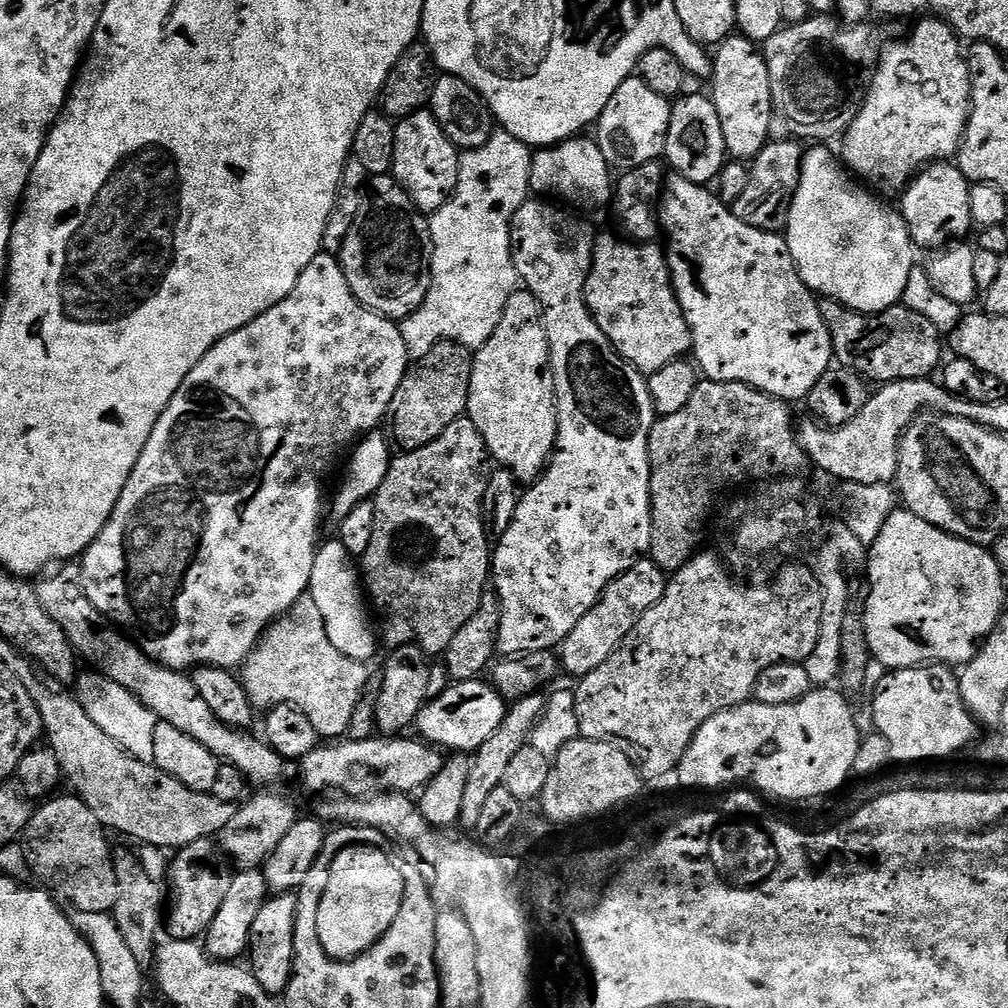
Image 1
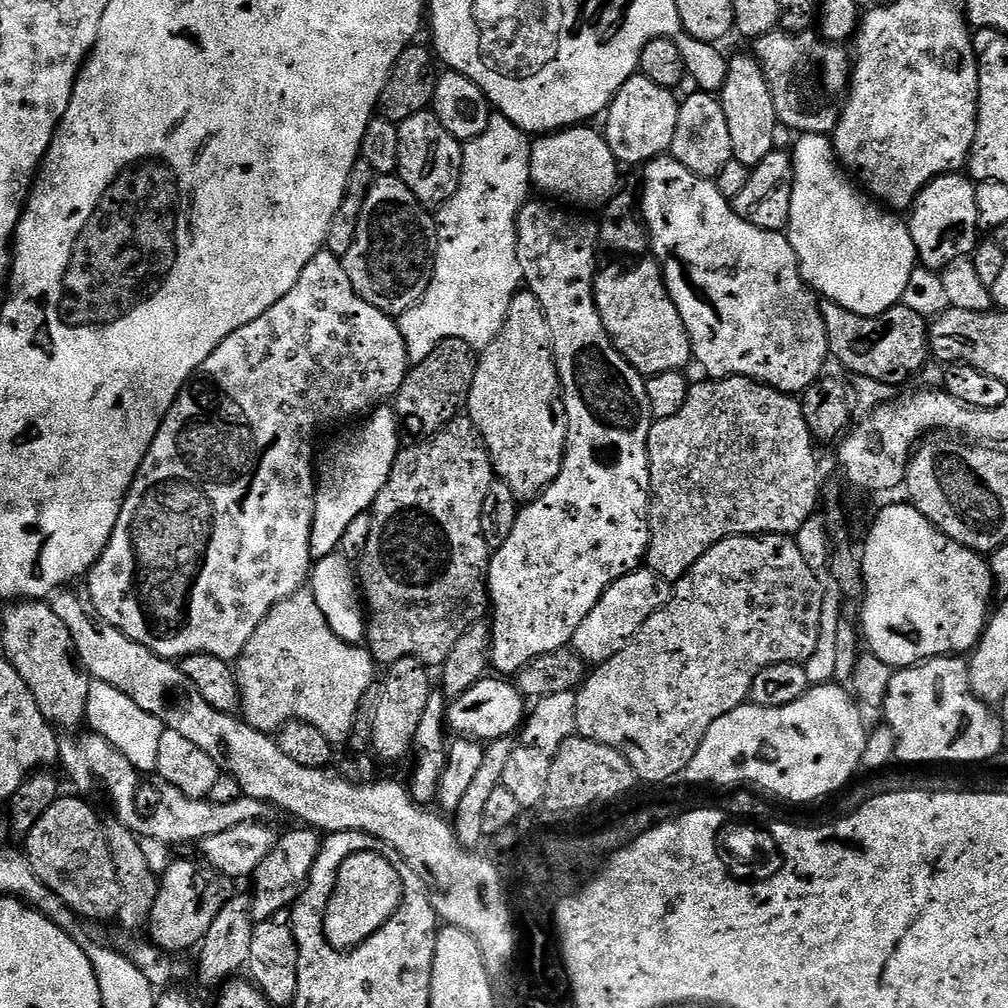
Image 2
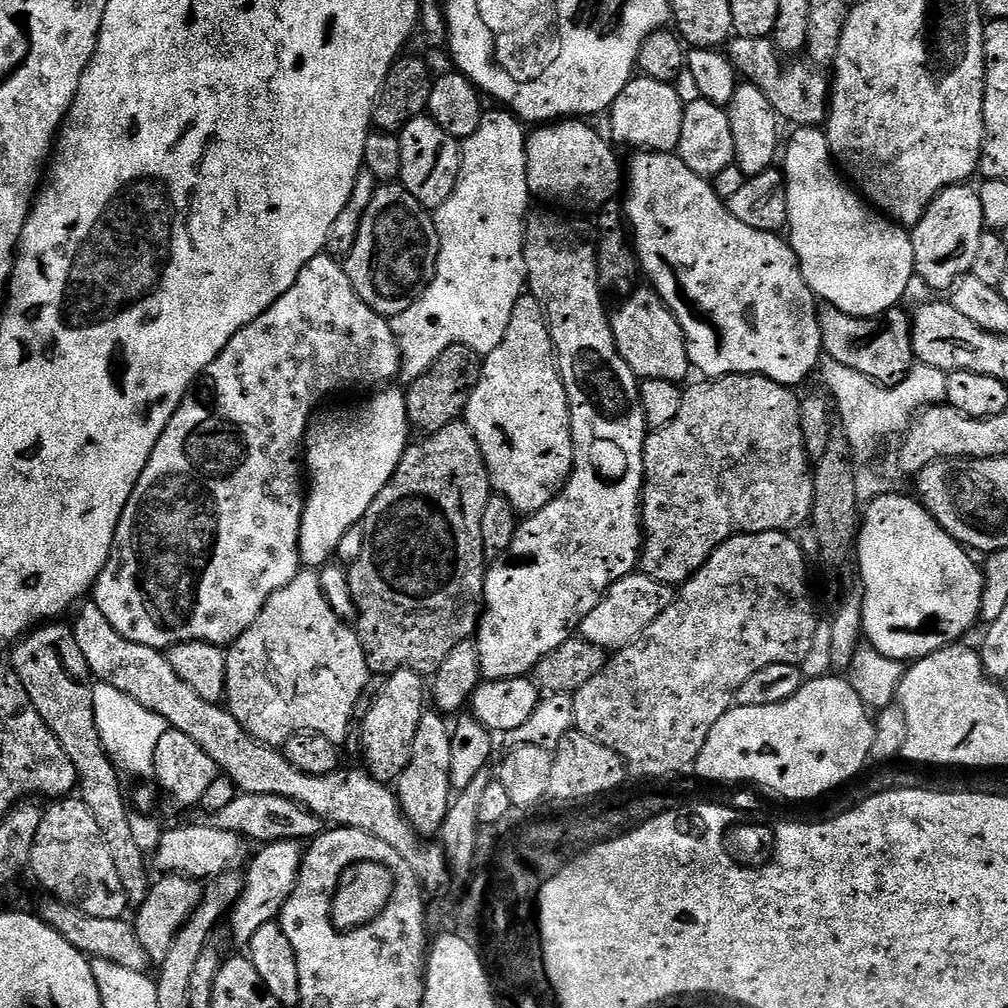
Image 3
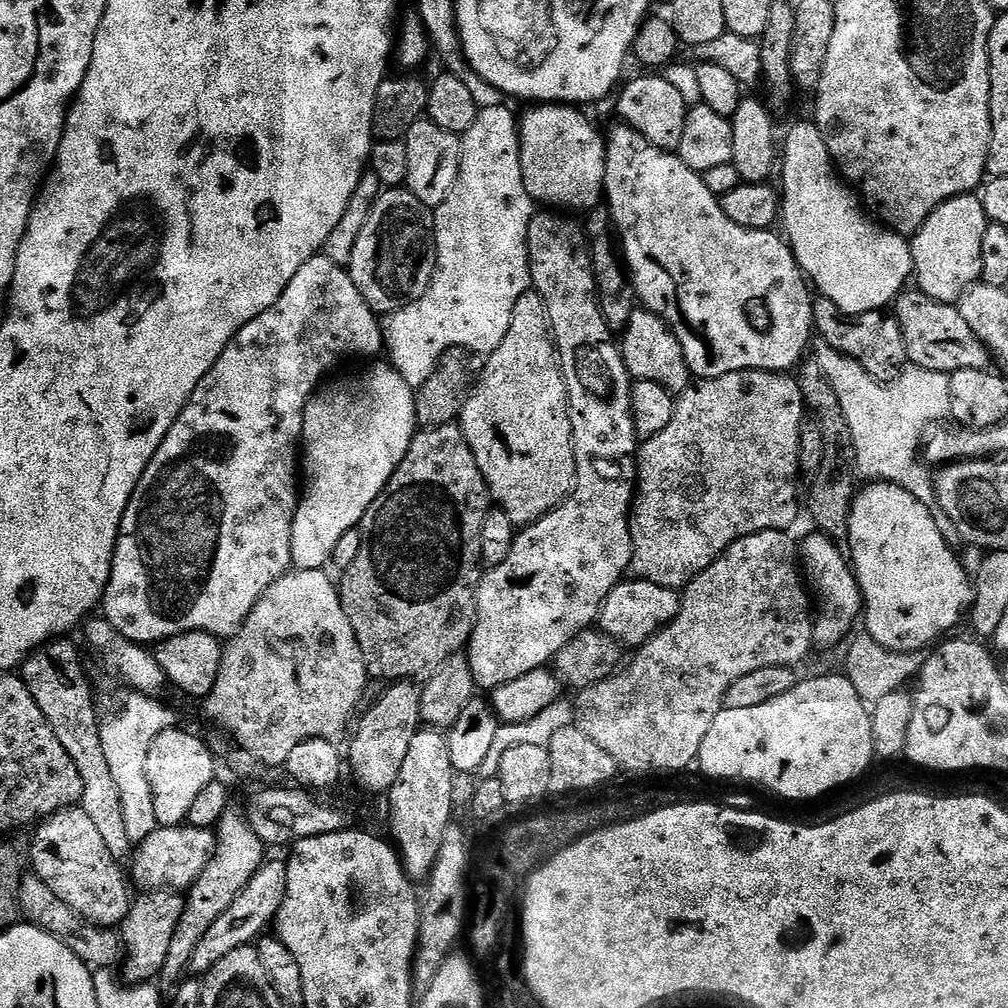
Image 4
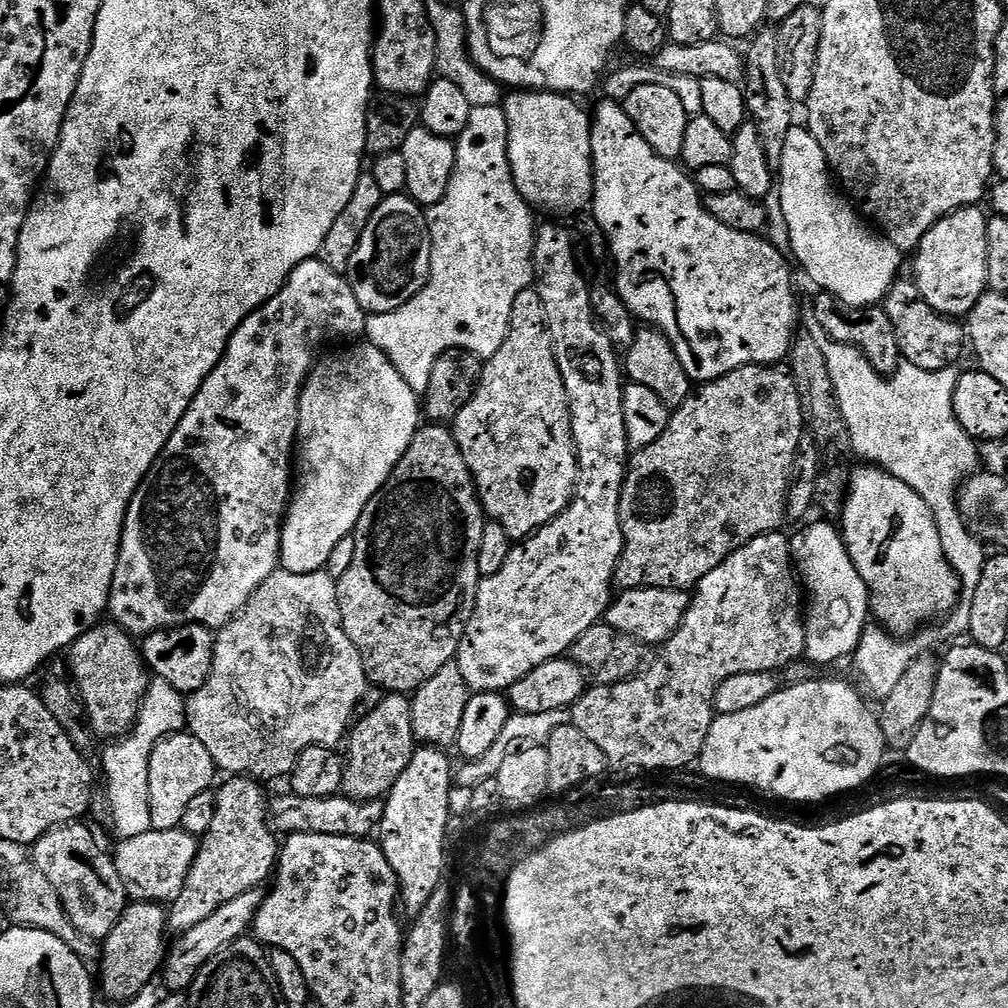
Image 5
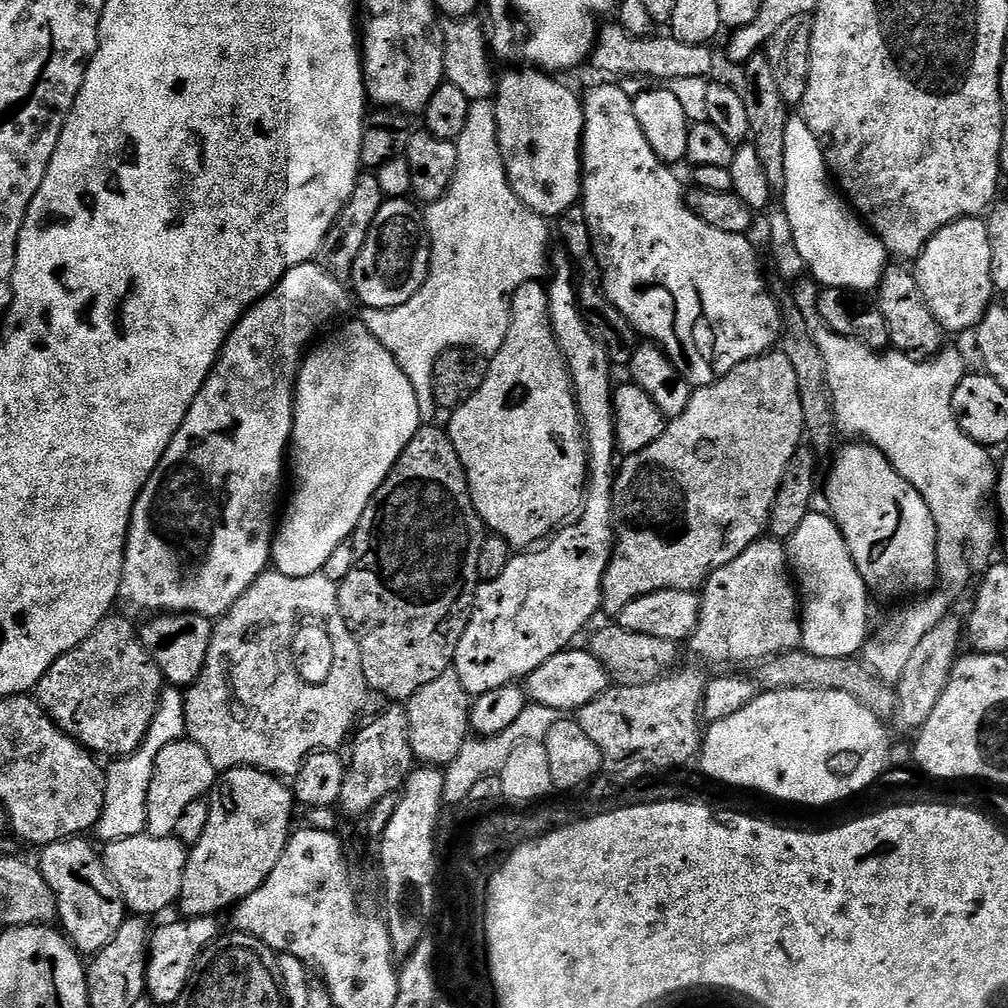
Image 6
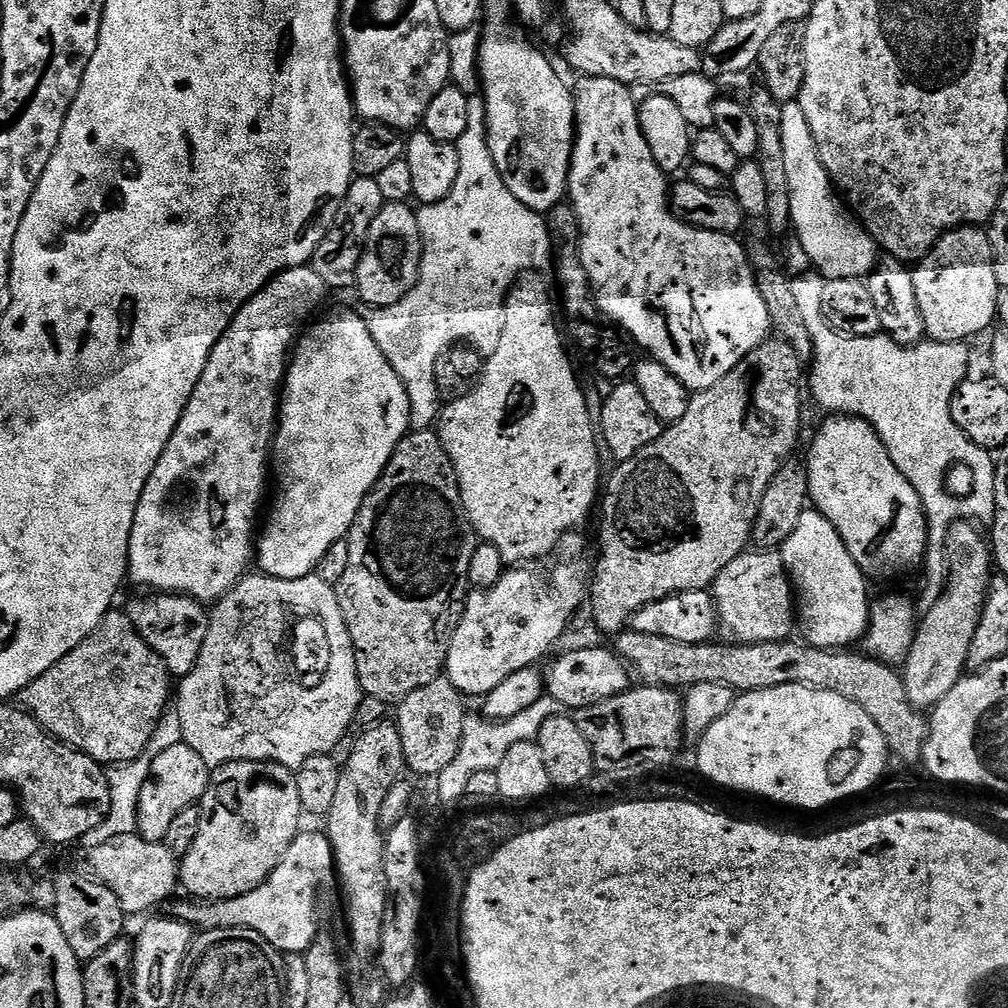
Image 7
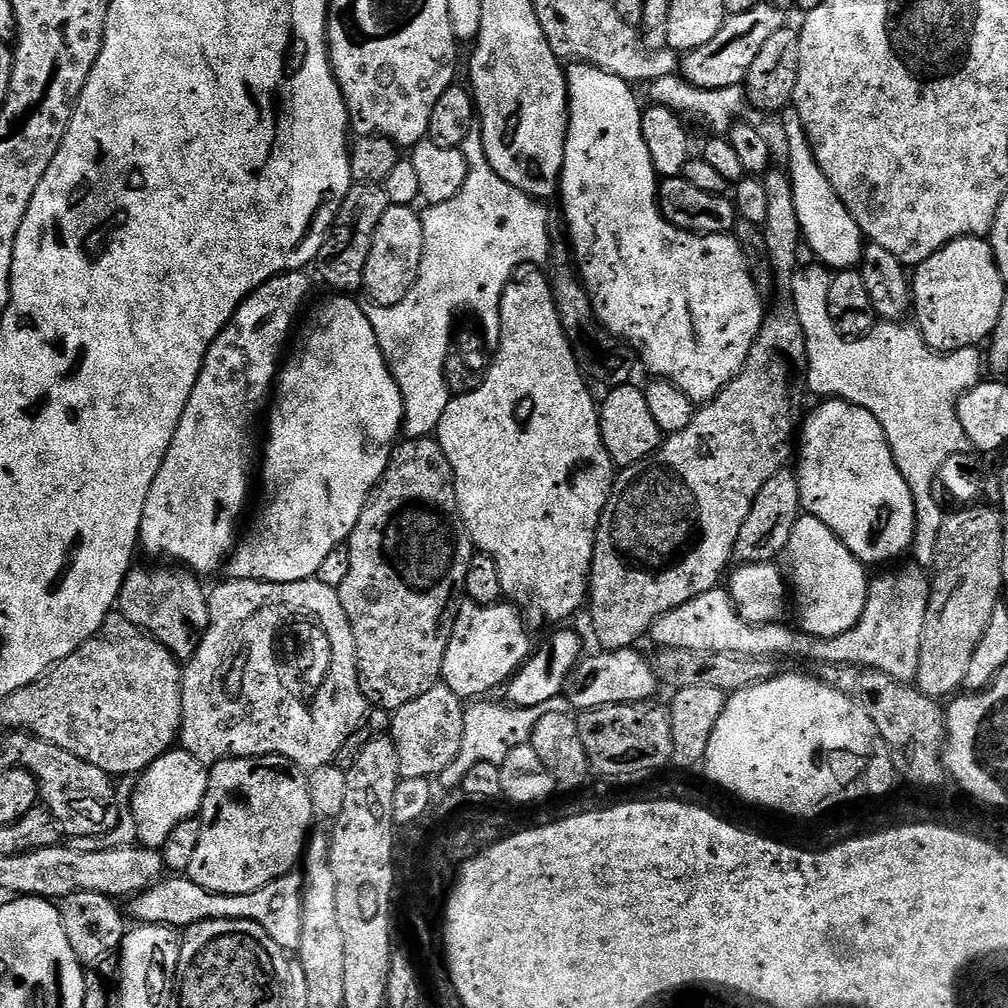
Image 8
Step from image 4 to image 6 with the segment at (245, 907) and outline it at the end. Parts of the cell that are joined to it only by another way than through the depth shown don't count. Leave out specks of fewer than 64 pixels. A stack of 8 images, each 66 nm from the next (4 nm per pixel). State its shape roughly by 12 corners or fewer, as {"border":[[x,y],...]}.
{"border":[[213,917],[162,925],[150,936],[153,1005],[189,991],[197,960],[218,935]]}

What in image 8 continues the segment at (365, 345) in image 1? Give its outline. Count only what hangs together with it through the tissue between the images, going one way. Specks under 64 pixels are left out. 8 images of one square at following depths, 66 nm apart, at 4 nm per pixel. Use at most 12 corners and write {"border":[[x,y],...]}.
{"border":[[283,272],[208,348],[150,486],[139,547],[221,571],[248,431],[312,288]]}

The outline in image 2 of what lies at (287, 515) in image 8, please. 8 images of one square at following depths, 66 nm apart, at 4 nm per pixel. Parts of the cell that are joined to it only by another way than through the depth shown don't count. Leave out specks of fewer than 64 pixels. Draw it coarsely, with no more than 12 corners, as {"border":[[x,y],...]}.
{"border":[[381,406],[319,461],[313,557],[386,486],[402,429]]}

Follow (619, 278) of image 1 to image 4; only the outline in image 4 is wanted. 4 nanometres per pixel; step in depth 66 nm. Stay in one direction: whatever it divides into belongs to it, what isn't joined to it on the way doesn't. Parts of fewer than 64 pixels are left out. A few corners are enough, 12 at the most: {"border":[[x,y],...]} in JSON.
{"border":[[643,306],[618,347],[633,381],[673,394],[694,377],[678,338]]}

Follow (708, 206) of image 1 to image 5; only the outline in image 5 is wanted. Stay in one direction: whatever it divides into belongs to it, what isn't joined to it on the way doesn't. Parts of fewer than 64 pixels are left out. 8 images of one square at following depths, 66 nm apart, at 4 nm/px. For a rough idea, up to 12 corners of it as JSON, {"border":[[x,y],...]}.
{"border":[[607,98],[590,214],[693,382],[787,361],[789,257]]}

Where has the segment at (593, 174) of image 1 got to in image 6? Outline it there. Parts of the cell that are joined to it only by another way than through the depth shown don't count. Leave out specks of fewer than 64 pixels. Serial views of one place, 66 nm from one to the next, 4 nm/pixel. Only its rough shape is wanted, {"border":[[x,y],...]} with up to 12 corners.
{"border":[[508,70],[494,103],[514,194],[559,218],[584,186],[584,105]]}

